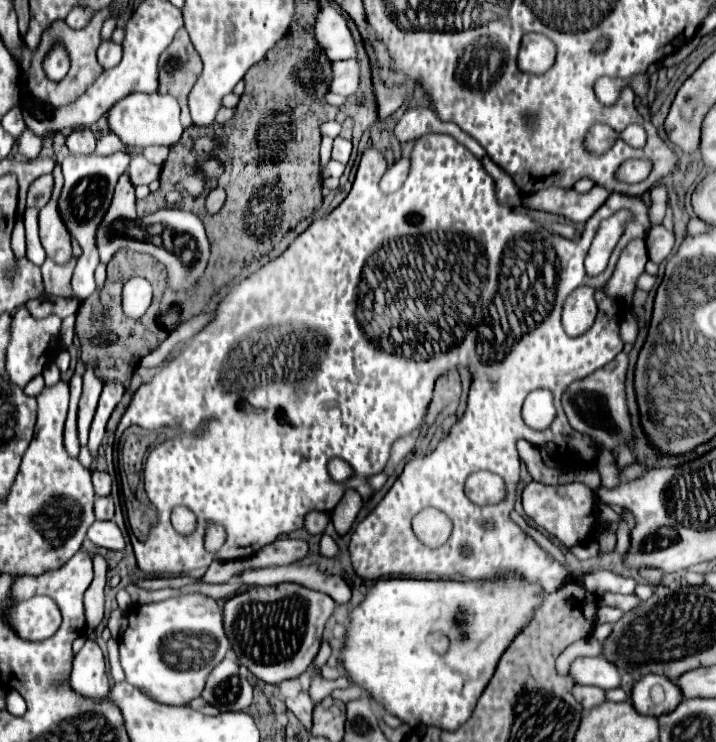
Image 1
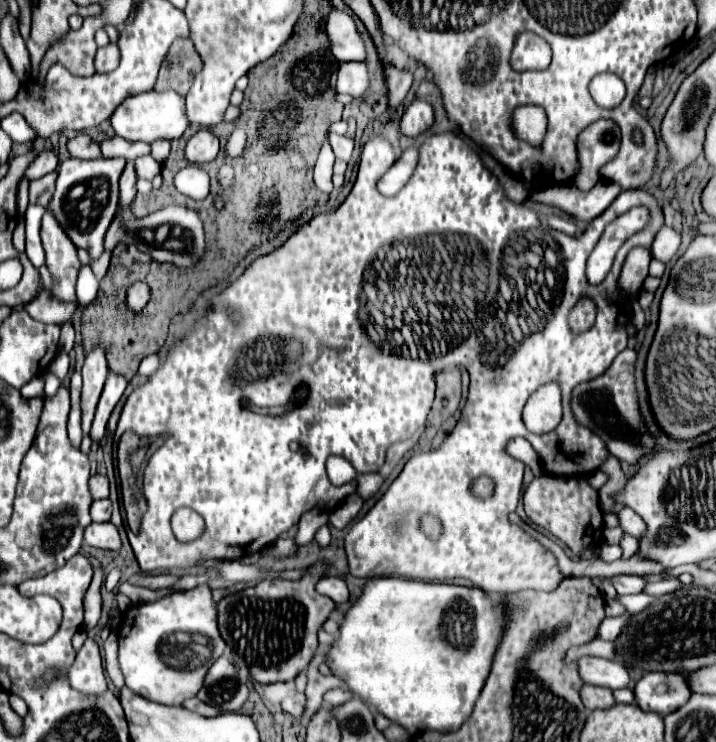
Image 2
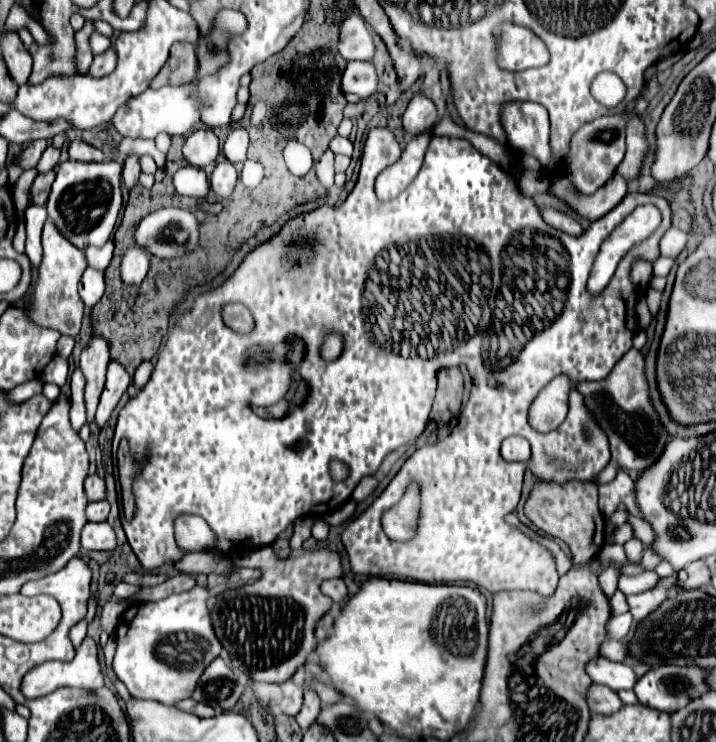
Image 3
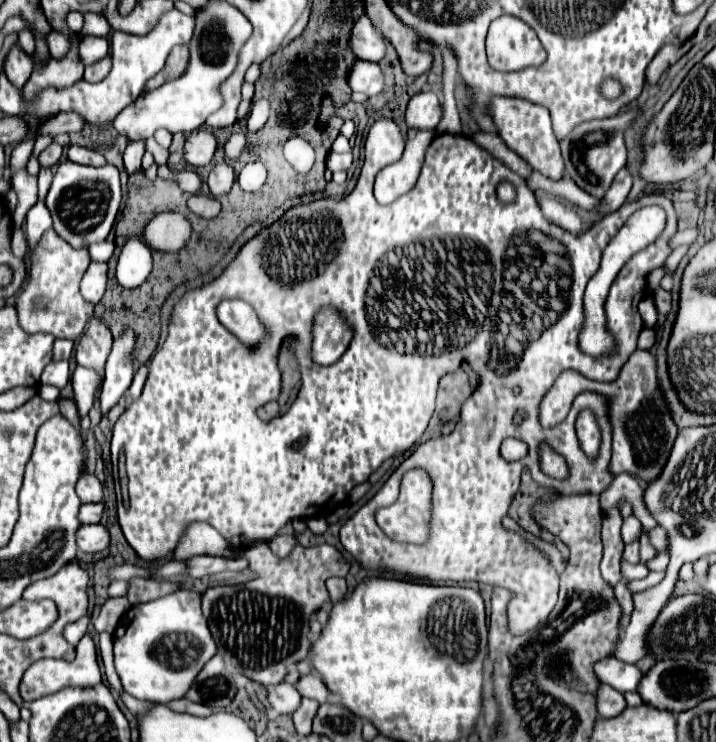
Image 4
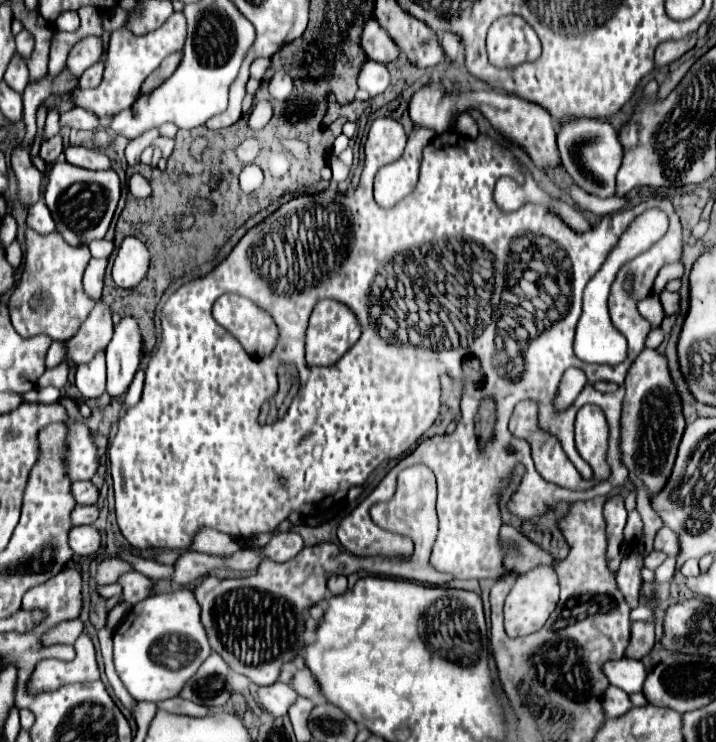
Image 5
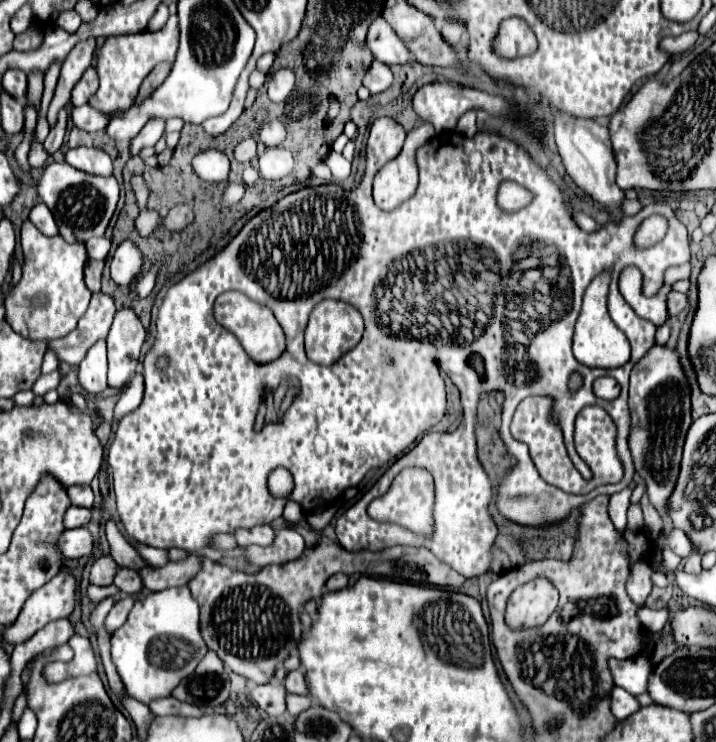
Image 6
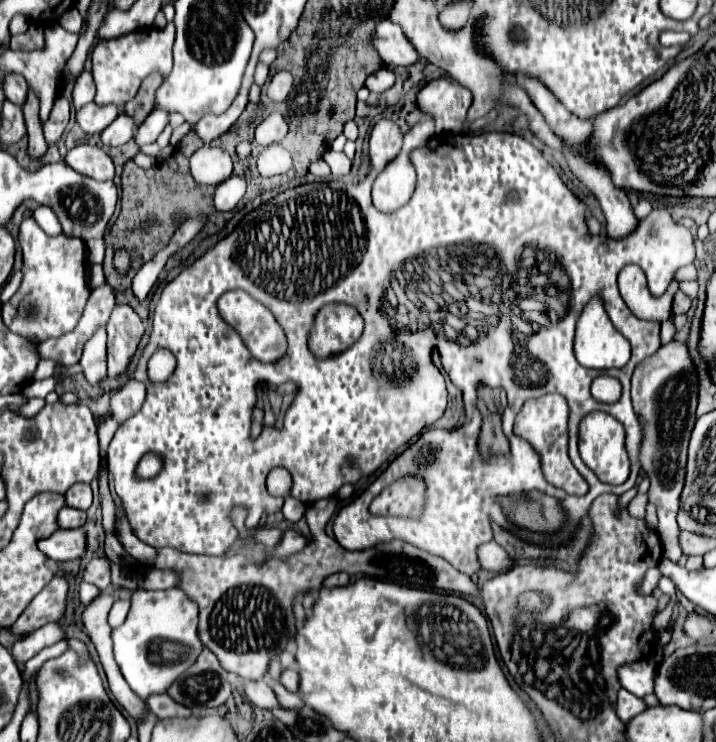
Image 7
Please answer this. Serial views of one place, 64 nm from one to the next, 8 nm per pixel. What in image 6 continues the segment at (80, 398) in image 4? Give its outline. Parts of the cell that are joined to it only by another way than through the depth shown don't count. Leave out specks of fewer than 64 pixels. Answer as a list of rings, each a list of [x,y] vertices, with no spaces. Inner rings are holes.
[[[98,340],[78,368],[78,382],[88,394],[106,390],[106,342]]]

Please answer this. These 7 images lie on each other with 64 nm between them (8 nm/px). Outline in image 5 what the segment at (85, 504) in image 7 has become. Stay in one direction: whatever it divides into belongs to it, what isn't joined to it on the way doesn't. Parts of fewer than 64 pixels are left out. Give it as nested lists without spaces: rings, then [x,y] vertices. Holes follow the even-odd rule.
[[[90,480],[74,482],[72,492],[74,492],[74,498],[78,504],[96,504],[98,502],[98,488]]]

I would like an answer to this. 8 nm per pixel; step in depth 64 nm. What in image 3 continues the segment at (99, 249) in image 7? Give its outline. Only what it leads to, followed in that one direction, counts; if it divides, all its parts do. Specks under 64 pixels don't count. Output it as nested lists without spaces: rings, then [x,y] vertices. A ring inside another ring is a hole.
[[[108,240],[106,246],[101,248],[88,246],[84,250],[84,256],[86,256],[88,266],[90,266],[90,268],[96,268],[96,270],[106,270],[108,264],[110,264],[110,258],[112,258],[112,250],[114,250],[112,240]]]

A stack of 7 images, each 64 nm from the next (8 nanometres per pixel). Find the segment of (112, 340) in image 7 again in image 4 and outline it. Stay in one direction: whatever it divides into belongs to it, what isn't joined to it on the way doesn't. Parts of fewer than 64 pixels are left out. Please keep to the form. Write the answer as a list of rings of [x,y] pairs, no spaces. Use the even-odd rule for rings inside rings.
[[[126,330],[120,338],[114,340],[112,352],[106,362],[106,378],[100,394],[100,412],[108,414],[112,406],[118,404],[122,394],[130,388],[134,368],[132,368],[132,350],[134,350],[134,332]]]

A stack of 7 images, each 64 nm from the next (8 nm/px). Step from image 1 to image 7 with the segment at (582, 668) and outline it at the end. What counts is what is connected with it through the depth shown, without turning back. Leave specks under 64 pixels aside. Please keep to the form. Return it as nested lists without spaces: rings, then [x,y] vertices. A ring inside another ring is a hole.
[[[648,656],[644,660],[636,660],[632,664],[622,664],[618,668],[618,678],[622,688],[626,688],[630,694],[644,698],[646,694],[652,694],[654,690],[654,674],[656,674],[656,662]]]

